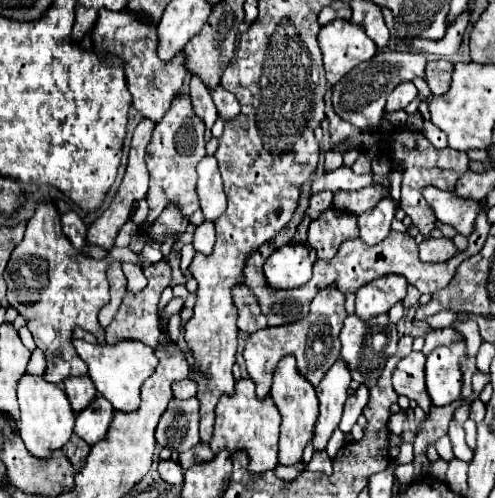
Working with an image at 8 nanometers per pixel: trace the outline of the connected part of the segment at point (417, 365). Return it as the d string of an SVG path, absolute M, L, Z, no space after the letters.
M412 351L404 359L406 359L406 375L402 375L402 373L396 375L396 369L394 369L392 385L398 395L406 395L410 401L416 401L418 407L422 407L428 413L432 403L424 389L424 361L426 361L426 357L424 357L424 353Z

